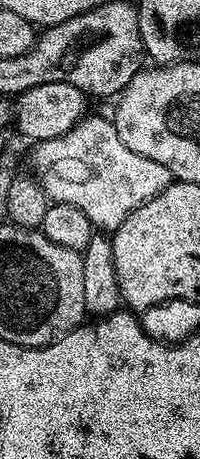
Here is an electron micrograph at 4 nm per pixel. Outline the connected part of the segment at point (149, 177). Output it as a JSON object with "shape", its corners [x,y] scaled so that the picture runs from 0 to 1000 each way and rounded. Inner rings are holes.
{"shape":[[[430,251],[395,270],[355,277],[355,285],[230,307],[190,307],[160,322],[145,333],[145,351],[170,368],[160,375],[225,410],[250,440],[310,438],[395,451],[435,477],[455,477],[485,503],[580,503],[635,468],[655,468],[715,442],[775,434],[775,425],[810,420],[855,401],[845,368],[815,364],[815,355],[775,355],[775,346],[735,346],[735,338],[655,329],[655,320],[595,303],[595,285],[540,253]]]}

